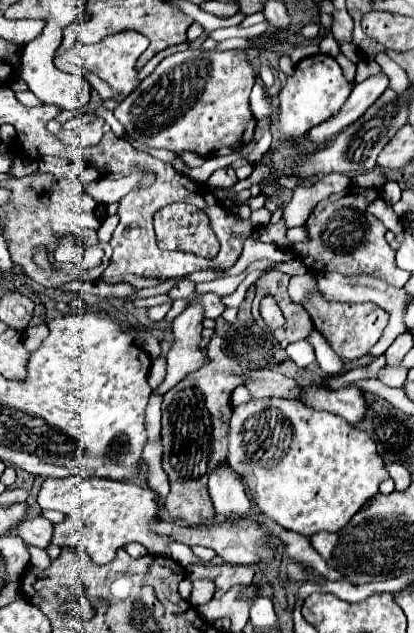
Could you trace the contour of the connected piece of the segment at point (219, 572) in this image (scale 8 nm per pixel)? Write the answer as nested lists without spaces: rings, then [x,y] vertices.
[[[192,565],[186,569],[190,579],[196,577],[210,577],[216,583],[216,593],[214,597],[218,599],[220,595],[224,595],[230,587],[234,585],[248,585],[254,577],[254,569],[248,565],[214,565],[214,567],[200,567],[200,565]]]

